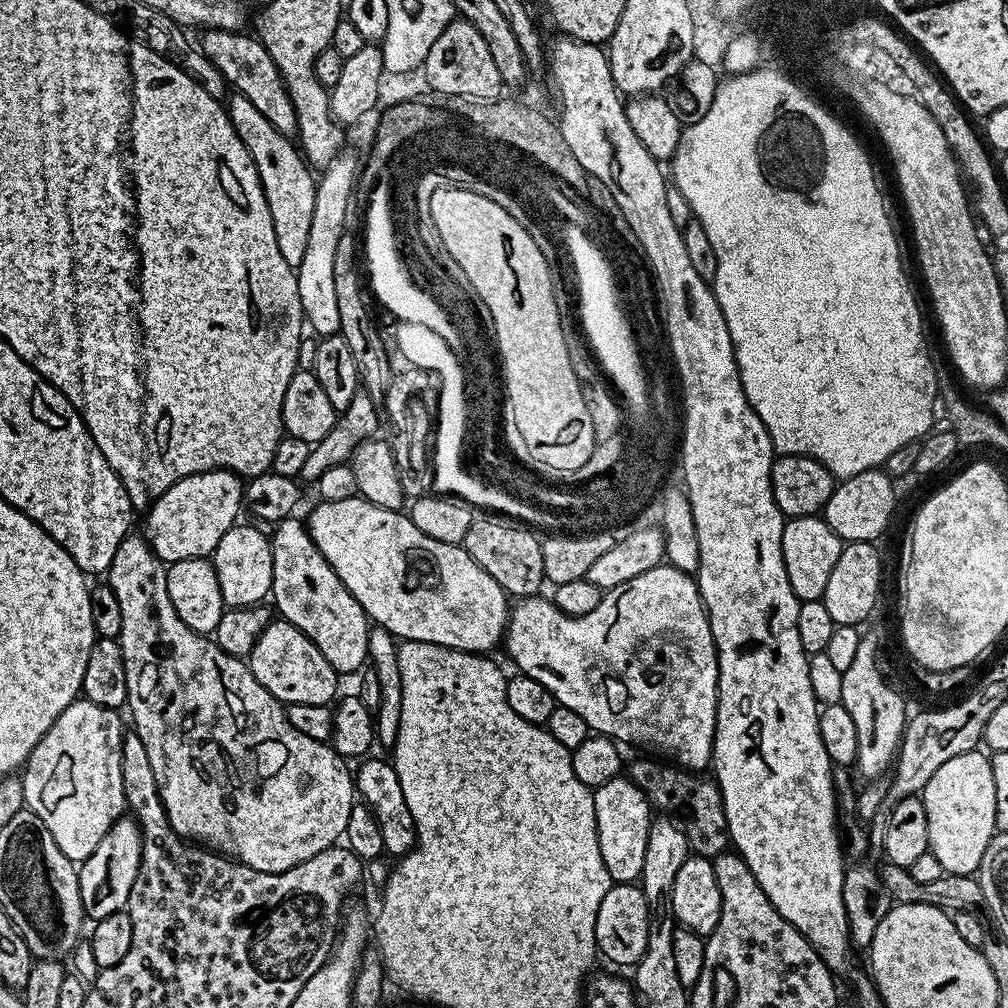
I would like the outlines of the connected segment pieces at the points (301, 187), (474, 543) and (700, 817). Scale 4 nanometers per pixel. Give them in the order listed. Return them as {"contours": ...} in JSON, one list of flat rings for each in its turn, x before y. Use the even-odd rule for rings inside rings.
{"contours":[[[236,94,227,101,226,111,238,138,242,138,258,170,258,178,266,194,266,206,270,206,270,218,274,222,274,238,278,238,278,250,282,258,286,258,288,265,297,269,306,254,306,242,310,238,317,177,306,163,301,149,289,137,283,136,278,130,274,130,274,126,270,126,265,116,260,111,254,110,254,102]],[[473,518,470,530,466,530,462,547,470,554,470,558,474,558,474,562,478,562,478,566,482,566,482,570,486,570,486,574,490,574,490,578,494,578,494,582,498,582,498,586,504,588,509,597,523,598,537,595,541,591,540,587,545,587,546,584,540,549,541,537,535,536,532,533,535,531,527,527,517,526,500,518,492,519,496,520]],[[660,758,644,759,648,760,633,762,630,778,642,789,644,797,657,813,667,814,680,825,688,839,689,849,695,855,709,858,721,856,723,852,729,851,730,837,726,810,720,787,717,786,715,779,708,777,707,780,699,771,681,768]]]}

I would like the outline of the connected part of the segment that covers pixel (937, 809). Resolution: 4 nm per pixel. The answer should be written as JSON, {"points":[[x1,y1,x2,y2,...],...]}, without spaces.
{"points":[[980,750,958,755,935,770,922,793,926,822,930,826,928,846,950,876,979,873,982,854,996,835,996,787,991,759]]}

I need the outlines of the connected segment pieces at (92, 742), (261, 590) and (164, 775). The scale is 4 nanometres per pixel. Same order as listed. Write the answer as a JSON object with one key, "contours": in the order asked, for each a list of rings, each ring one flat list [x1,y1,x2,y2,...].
{"contours":[[[78,698,66,706,62,714,58,714,58,722,46,730,22,769,27,811,38,814,38,818,46,822,46,830,50,830,58,850,62,850,62,854,73,862,85,860,94,854,94,846,102,842,106,830,110,830,112,823,120,819,126,808,122,790,122,742,126,725,120,721,119,715,121,713,117,709]],[[233,524,226,534,222,534,222,542,218,542,210,557,218,578,218,590,222,590,222,598,229,609,259,605,263,601,260,599,263,596,265,599,272,591,272,541,269,533,263,532,263,527,252,524]],[[132,534,118,546,118,554,114,554,114,562,110,562,106,573,106,584,114,590,114,598,118,598,118,606,122,609,122,630,118,637,121,653,124,656,125,682,128,691,126,708,132,711,134,730,138,738,142,738,142,746,146,746,146,754,150,757,150,767,154,769,154,778,158,781,158,794,162,796,162,806,166,810,166,818,170,826,179,836,189,842,195,842,209,850,215,850,229,858,235,858,241,864,250,866,259,872,285,872,306,858,314,858,314,854,322,854,322,850,333,847,336,840,345,835,350,822,350,810,354,803,354,776,346,765,345,757,333,750,331,743,314,738,306,738,302,730,294,730,288,721,285,705,254,678,251,668,241,657,228,656,216,645,215,639,203,632,190,630,182,618,178,618,178,610,174,610,174,602,170,602,168,593,168,569,163,560,157,558,147,540]]]}

